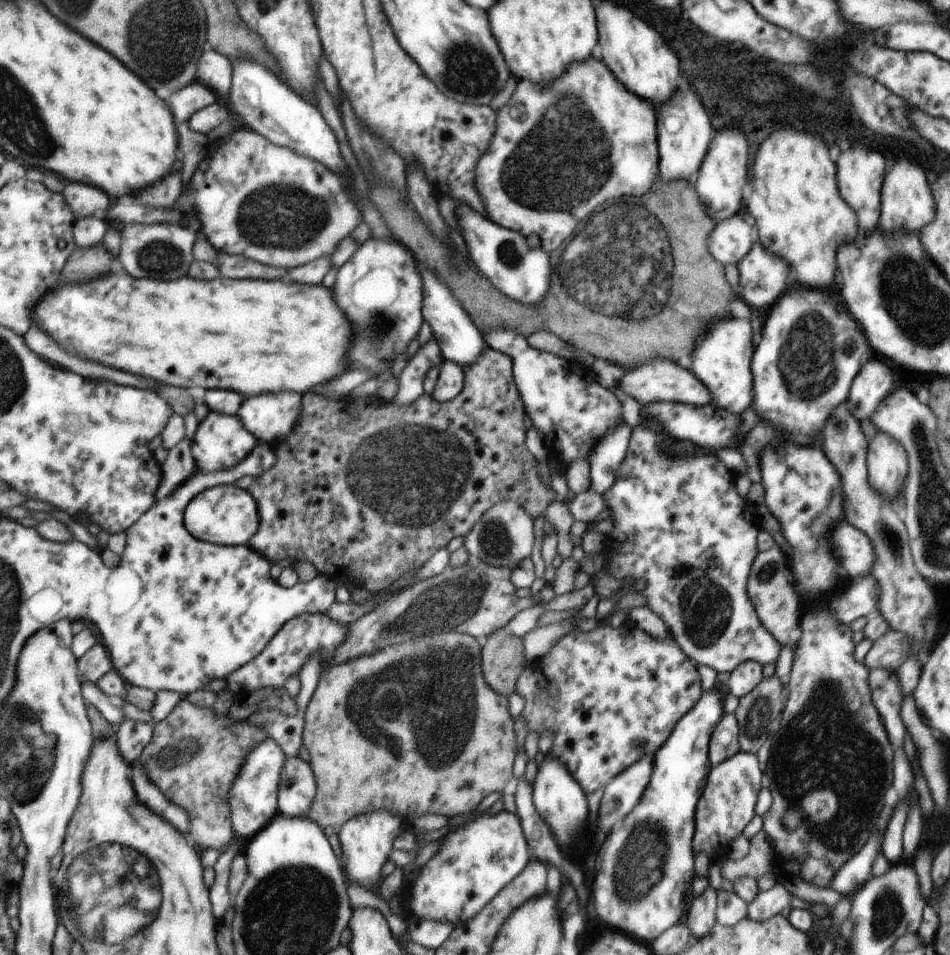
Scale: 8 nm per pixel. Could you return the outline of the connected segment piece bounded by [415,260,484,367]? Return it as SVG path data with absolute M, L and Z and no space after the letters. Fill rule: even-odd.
M417 260L415 262L419 264L419 272L423 272L423 292L427 292L427 296L423 296L423 320L427 320L427 324L431 326L431 332L435 334L439 342L443 360L454 362L460 367L472 365L484 346L484 340L478 328L471 324L467 314L453 300L451 292L439 280L433 278L431 271L426 266L423 267Z

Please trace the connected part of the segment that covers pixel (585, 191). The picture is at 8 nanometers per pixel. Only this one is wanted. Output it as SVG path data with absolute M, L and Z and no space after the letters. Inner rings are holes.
M595 58L571 64L568 71L563 72L563 80L555 79L554 82L555 84L539 86L527 79L517 81L508 103L496 110L499 112L499 132L495 132L495 140L490 140L489 146L486 148L487 156L483 156L483 160L479 160L479 192L483 192L483 200L487 200L487 217L495 224L503 224L505 228L519 232L525 238L529 234L535 234L540 240L540 248L547 253L559 248L559 244L563 244L563 240L567 240L567 236L575 230L575 224L595 210L597 206L613 202L618 196L639 196L647 192L651 188L651 184L660 176L655 114L653 114L653 106L647 100L635 96L623 84L619 84L611 76L611 70Z

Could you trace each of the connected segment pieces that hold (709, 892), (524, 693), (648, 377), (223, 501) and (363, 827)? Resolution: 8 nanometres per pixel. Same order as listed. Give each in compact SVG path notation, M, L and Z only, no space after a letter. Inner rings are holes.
M709 884L700 895L691 899L690 910L687 911L685 924L690 930L691 939L698 939L716 923L714 912L716 909L716 892Z
M619 620L608 626L597 624L597 627L591 631L584 632L579 628L566 634L557 641L557 644L551 650L540 658L539 662L529 665L524 664L524 671L519 675L517 687L515 688L524 700L524 707L521 710L521 716L526 722L527 729L533 730L537 734L541 734L543 730L550 730L555 734L553 743L547 754L557 759L569 774L575 779L575 782L583 788L583 792L597 796L603 784L609 782L615 775L621 774L627 767L633 766L635 762L641 759L643 754L653 754L667 738L673 734L674 727L677 726L678 720L686 714L690 708L699 700L699 674L695 672L695 668L689 664L689 660L685 658L682 649L678 647L677 642L672 638L666 642L659 642L651 639L646 633L637 629L636 626L628 622Z
M665 358L651 360L651 364L641 364L639 368L632 368L630 371L624 372L620 380L620 389L625 391L641 406L647 403L658 403L663 400L665 402L695 404L695 406L711 402L709 390L689 370L685 370L685 368L677 366L675 362L665 360Z
M219 485L198 494L186 510L187 530L199 540L218 545L249 545L261 528L262 520L258 501L249 490L235 485Z
M385 809L366 812L348 820L337 831L346 858L347 876L367 890L371 884L380 885L384 879L383 868L387 868L387 860L391 860L391 852L395 852L395 840L399 840L403 824L408 824L408 821L389 814Z

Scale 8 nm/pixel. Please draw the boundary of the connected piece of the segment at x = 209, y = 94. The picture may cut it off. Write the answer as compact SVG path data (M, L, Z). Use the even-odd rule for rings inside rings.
M195 82L171 96L171 110L175 112L175 120L187 122L195 112L202 111L213 102L217 102L215 92L209 86Z

